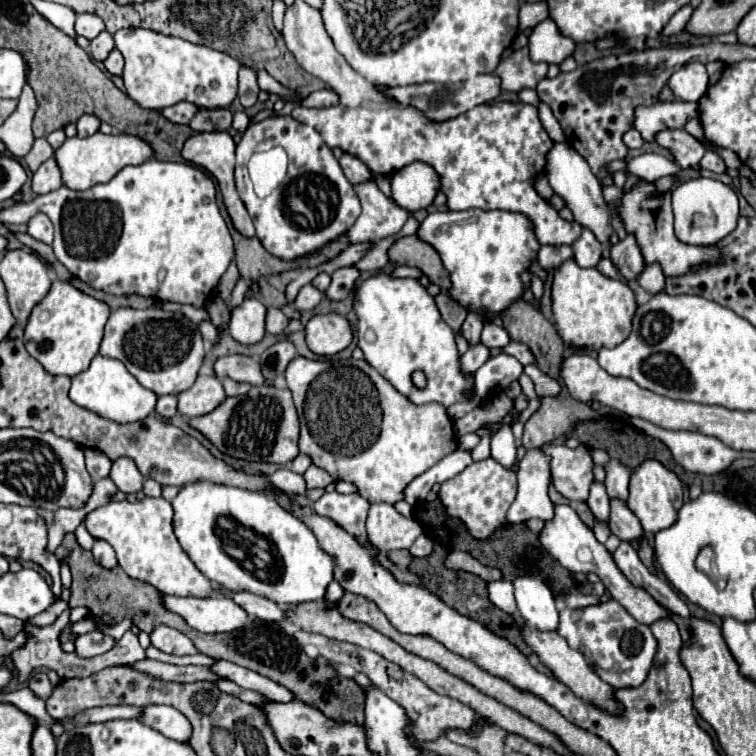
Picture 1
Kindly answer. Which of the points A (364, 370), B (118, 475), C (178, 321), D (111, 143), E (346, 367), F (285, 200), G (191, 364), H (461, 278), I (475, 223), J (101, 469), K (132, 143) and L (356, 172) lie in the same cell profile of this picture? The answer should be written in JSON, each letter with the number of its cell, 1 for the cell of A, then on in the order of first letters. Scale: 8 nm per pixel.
{"A":1,"B":2,"C":3,"D":4,"E":1,"F":5,"G":3,"H":6,"I":6,"J":7,"K":4,"L":8}

